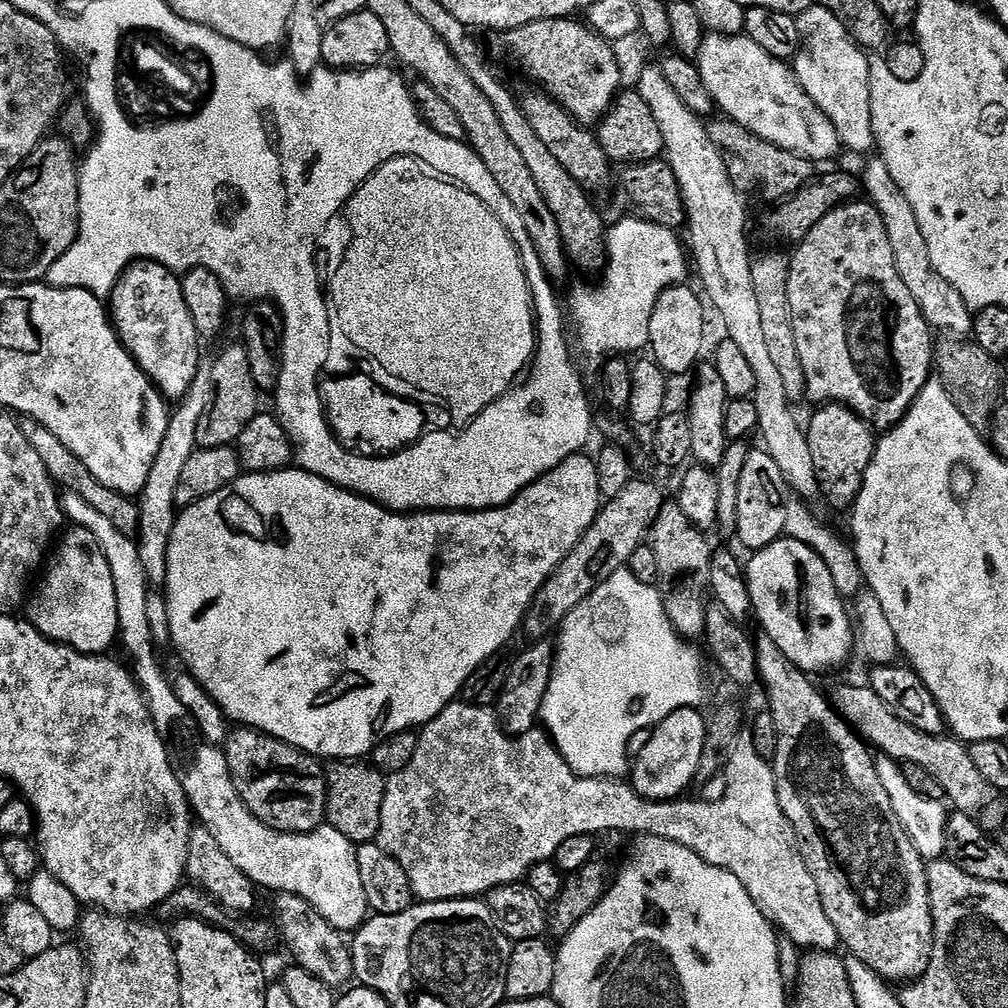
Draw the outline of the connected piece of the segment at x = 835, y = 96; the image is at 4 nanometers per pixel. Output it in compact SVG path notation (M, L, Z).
M819 6L807 8L800 13L798 23L802 43L794 57L794 71L801 87L830 118L845 149L871 149L876 135L870 114L870 78L874 68L868 65L869 53L857 44L847 26L830 10Z

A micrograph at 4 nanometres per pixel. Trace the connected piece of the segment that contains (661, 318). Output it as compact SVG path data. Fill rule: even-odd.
M673 285L667 288L655 304L655 312L651 315L649 349L653 360L670 376L691 373L703 355L703 299L689 285Z

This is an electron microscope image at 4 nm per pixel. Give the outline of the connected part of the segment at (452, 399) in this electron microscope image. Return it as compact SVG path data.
M396 156L387 160L376 172L376 180L352 200L352 228L356 228L356 248L352 248L352 256L348 256L348 264L344 264L344 272L340 272L340 280L336 280L336 306L340 308L341 320L348 329L348 335L360 344L364 355L379 357L380 372L391 369L392 396L414 396L422 402L442 402L454 410L454 418L436 418L436 426L447 426L448 432L457 436L462 426L467 426L486 406L490 406L502 394L506 394L525 375L536 355L536 318L530 314L532 291L520 261L520 252L510 234L494 218L494 214L477 196L464 196L464 192L456 192L456 188L448 188L448 184L436 184L436 180L428 180L424 176L424 165L413 156Z

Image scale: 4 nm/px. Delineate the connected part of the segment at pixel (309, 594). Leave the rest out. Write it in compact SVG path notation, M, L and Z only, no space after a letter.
M577 454L566 458L557 468L539 476L539 478L530 486L526 486L519 492L509 504L503 504L500 508L487 508L481 512L454 512L451 510L421 510L411 514L403 512L392 512L389 508L383 508L375 500L368 499L367 496L357 496L356 493L348 491L347 488L340 488L337 484L326 482L326 478L318 478L314 474L304 471L299 466L289 466L280 472L249 472L240 475L230 486L218 490L218 494L210 494L210 498L202 498L202 502L192 504L189 508L183 509L176 517L176 525L170 534L170 546L168 547L168 579L166 581L166 599L168 601L168 634L171 647L176 647L176 652L180 655L180 660L185 664L183 666L190 675L197 680L208 692L210 698L216 701L216 705L224 711L224 715L229 721L245 728L253 729L257 732L263 732L265 736L273 736L282 742L292 744L296 748L301 748L303 752L310 756L328 760L344 760L340 762L356 762L367 752L372 752L381 747L385 742L392 740L393 737L401 733L411 733L421 726L428 724L444 708L453 703L463 693L464 683L468 681L478 669L491 658L501 651L500 648L515 632L521 631L524 623L524 615L528 612L528 607L534 602L538 590L554 574L554 570L574 550L574 546L586 534L586 530L596 521L596 515L599 514L602 507L602 497L599 490L598 470L596 461L592 456Z

